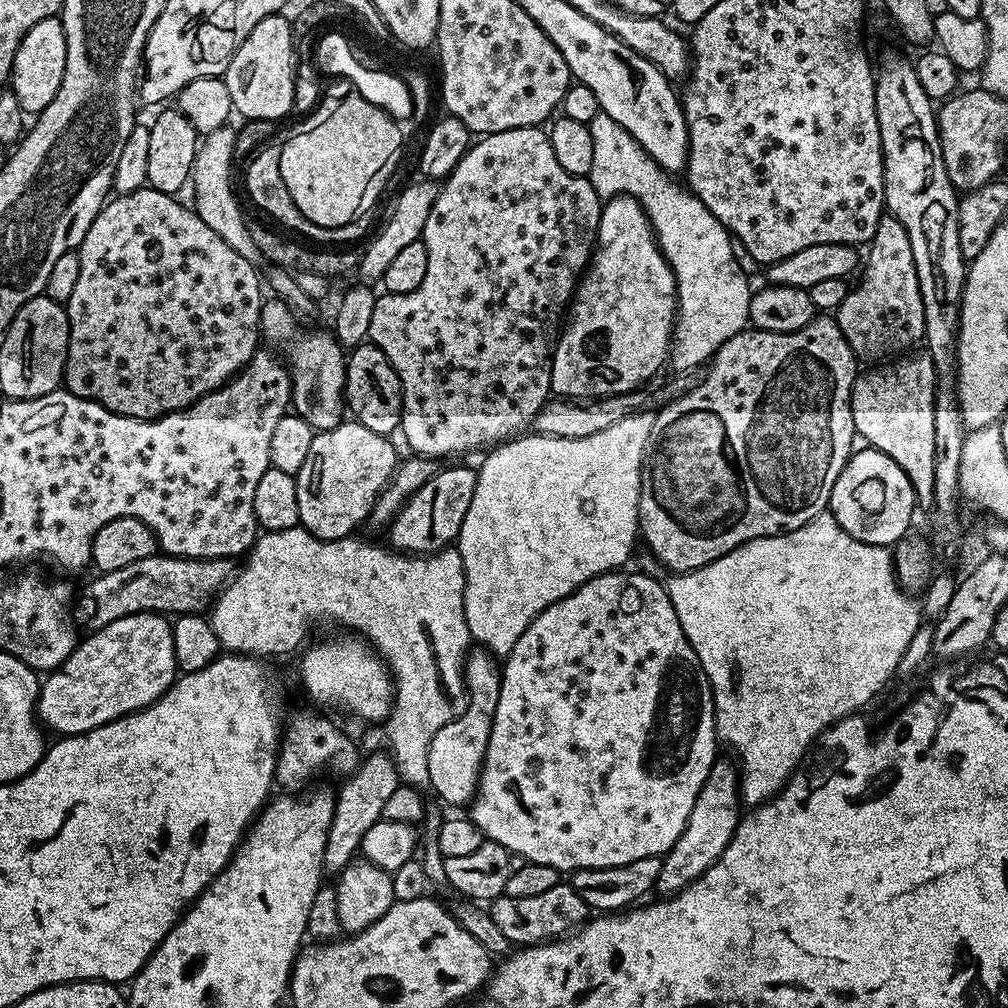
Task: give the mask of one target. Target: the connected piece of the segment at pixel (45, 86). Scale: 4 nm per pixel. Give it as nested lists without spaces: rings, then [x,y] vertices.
[[[59,15],[42,18],[42,22],[22,38],[22,46],[18,46],[18,54],[14,54],[10,91],[16,95],[18,106],[22,106],[26,114],[39,114],[54,102],[54,94],[58,94],[58,86],[62,86],[62,74],[66,74],[64,21]]]

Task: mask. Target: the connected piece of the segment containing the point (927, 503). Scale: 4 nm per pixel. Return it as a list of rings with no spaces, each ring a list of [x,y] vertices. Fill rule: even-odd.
[[[914,353],[857,373],[851,388],[851,418],[857,435],[862,440],[864,438],[869,447],[893,458],[901,466],[916,494],[917,511],[923,514],[935,509],[933,490],[937,446],[934,410],[938,377],[933,355]]]

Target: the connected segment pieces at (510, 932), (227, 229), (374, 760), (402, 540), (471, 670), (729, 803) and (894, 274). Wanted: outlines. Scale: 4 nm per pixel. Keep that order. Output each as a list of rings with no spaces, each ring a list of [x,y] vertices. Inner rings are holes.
[[[568,882],[555,884],[550,890],[530,898],[496,896],[487,905],[486,911],[512,946],[546,944],[561,939],[577,931],[590,916],[588,904],[578,898],[578,890],[574,890]]]
[[[225,126],[207,133],[199,141],[196,149],[190,188],[196,191],[194,210],[200,215],[202,222],[206,222],[206,226],[210,226],[210,230],[214,230],[214,234],[218,234],[218,238],[222,238],[222,242],[230,246],[230,250],[238,250],[242,258],[256,262],[261,259],[260,251],[258,246],[254,246],[254,238],[250,238],[249,221],[244,220],[244,212],[240,209],[235,194],[232,193],[232,167],[234,167],[232,155],[235,145],[235,127]]]
[[[384,750],[374,753],[373,756],[365,755],[356,771],[345,780],[348,781],[341,786],[336,796],[334,818],[330,822],[330,834],[326,834],[324,870],[328,874],[339,874],[350,861],[357,859],[360,843],[366,830],[370,830],[374,822],[382,819],[382,810],[386,807],[386,801],[402,783],[396,763]]]
[[[441,467],[408,501],[400,507],[392,523],[386,529],[387,543],[405,554],[431,554],[449,547],[459,537],[462,518],[470,510],[470,498],[474,498],[477,469]]]
[[[487,650],[469,651],[464,662],[464,685],[468,691],[466,710],[454,722],[442,726],[430,742],[428,784],[448,804],[464,804],[476,795],[480,786],[480,768],[488,749],[494,710],[498,710],[501,665],[497,657]]]
[[[718,758],[712,763],[710,774],[706,774],[706,782],[702,782],[702,790],[698,790],[698,798],[694,798],[694,810],[690,810],[690,818],[686,818],[686,826],[682,830],[682,834],[678,834],[678,842],[674,842],[674,846],[670,846],[670,850],[662,857],[662,870],[658,870],[658,882],[655,887],[655,891],[660,892],[661,897],[667,898],[676,895],[686,886],[690,886],[690,882],[694,882],[699,876],[706,874],[706,870],[710,870],[710,866],[714,866],[714,862],[718,862],[718,858],[722,856],[722,850],[726,850],[730,838],[734,838],[734,830],[739,826],[742,815],[741,773],[738,771],[737,765],[731,759],[729,760]]]
[[[890,214],[881,216],[878,230],[866,251],[868,265],[864,268],[864,285],[857,292],[856,289],[849,291],[847,298],[835,309],[834,319],[861,361],[880,362],[911,349],[911,344],[923,337],[924,303],[910,238],[902,222]]]

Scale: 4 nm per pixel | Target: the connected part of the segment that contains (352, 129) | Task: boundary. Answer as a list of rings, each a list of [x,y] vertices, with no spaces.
[[[351,94],[325,120],[283,141],[282,182],[286,182],[290,198],[294,198],[294,206],[310,222],[323,228],[337,228],[355,219],[372,180],[404,144],[400,128],[403,127],[386,110]]]

